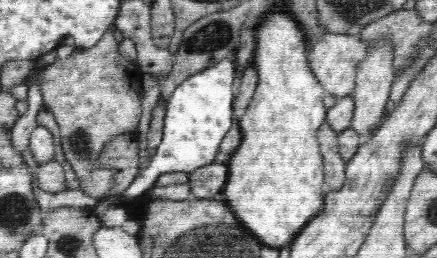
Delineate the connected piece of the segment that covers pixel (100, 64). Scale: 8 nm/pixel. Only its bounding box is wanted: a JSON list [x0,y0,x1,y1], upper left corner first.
[28,28,142,200]

